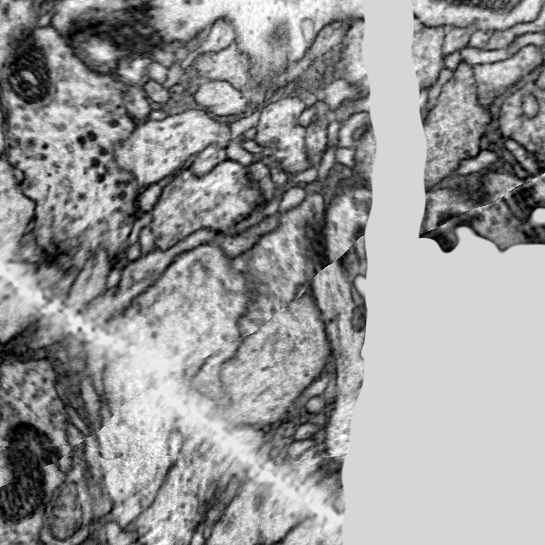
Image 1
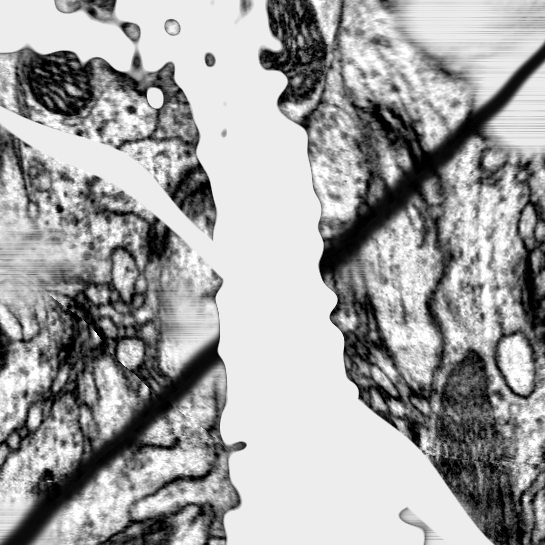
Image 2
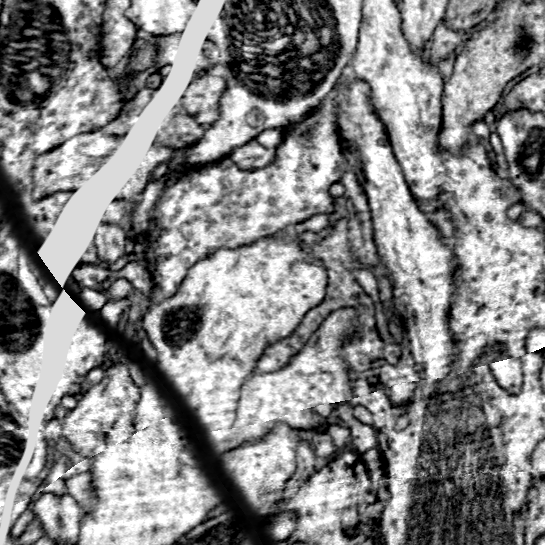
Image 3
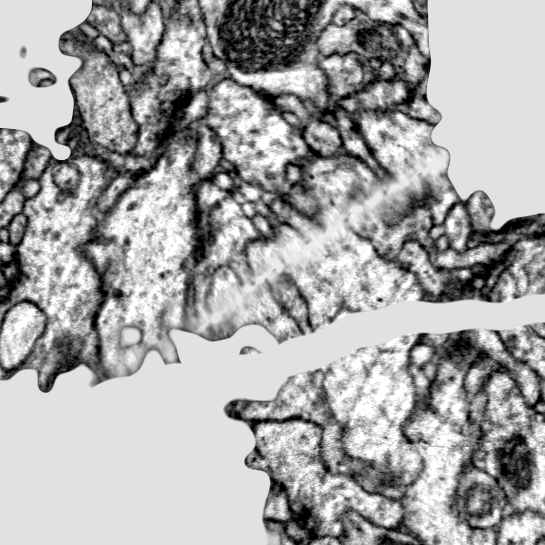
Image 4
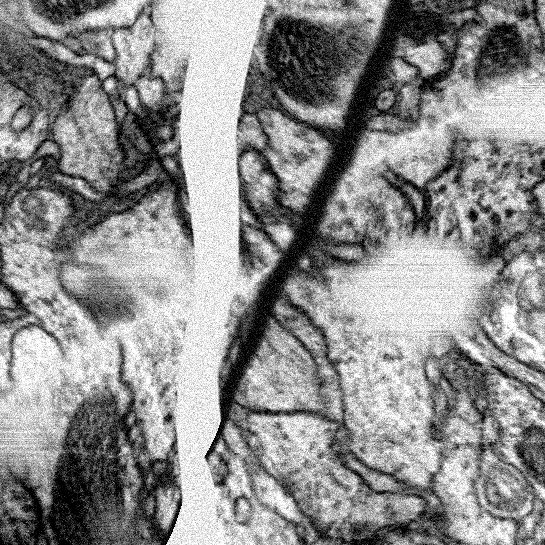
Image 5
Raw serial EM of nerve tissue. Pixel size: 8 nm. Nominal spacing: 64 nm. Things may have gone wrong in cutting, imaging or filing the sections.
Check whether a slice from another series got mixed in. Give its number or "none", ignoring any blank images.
none

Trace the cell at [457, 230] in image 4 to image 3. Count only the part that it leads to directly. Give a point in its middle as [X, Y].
[109, 240]

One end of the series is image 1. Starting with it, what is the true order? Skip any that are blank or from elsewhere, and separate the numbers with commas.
1, 5, 4, 2, 3

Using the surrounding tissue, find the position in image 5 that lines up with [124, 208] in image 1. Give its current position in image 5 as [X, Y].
[438, 205]

